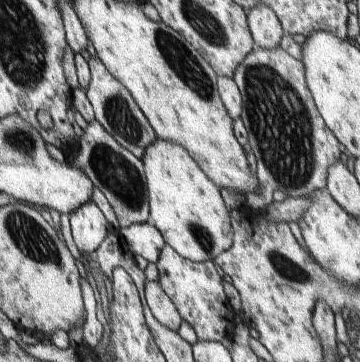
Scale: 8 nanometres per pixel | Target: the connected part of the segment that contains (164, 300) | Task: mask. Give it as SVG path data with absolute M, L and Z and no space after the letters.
M146 280L143 290L146 297L144 300L147 301L152 314L165 327L177 332L182 318L171 299L165 294L162 285L158 281Z

